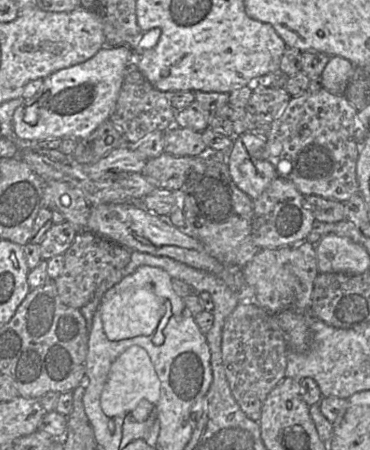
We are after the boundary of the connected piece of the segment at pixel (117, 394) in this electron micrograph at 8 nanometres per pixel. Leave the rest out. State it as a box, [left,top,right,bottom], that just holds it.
[100,345,160,418]

